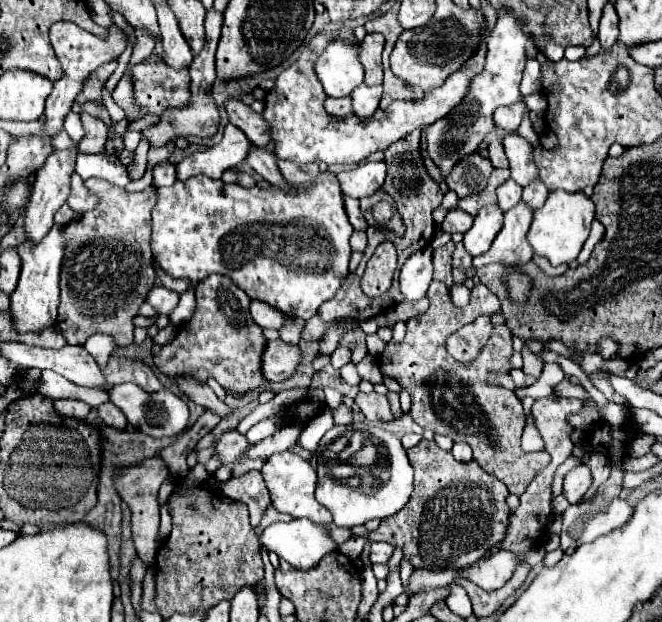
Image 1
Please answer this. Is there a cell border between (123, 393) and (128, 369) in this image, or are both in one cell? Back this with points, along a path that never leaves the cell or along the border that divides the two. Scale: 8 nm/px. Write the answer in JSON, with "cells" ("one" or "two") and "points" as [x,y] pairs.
{"cells":"two","points":[[108,388],[111,388],[113,385],[132,383],[138,385],[146,392],[154,393],[164,387]]}

